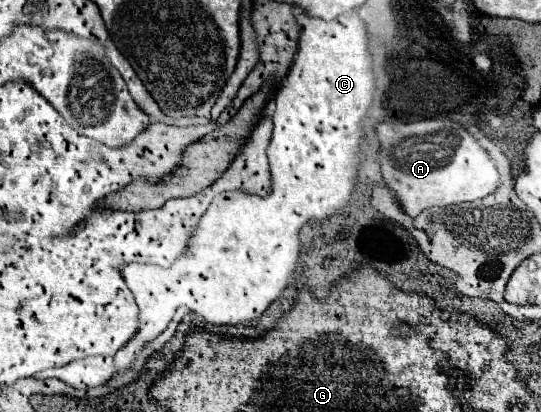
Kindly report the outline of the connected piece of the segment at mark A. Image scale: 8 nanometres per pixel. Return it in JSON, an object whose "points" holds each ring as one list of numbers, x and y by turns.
{"points":[[448,118,418,122,380,122,374,126,380,142,378,160,384,182,408,216,432,206,450,206,488,196,498,186,498,170,484,148]]}

